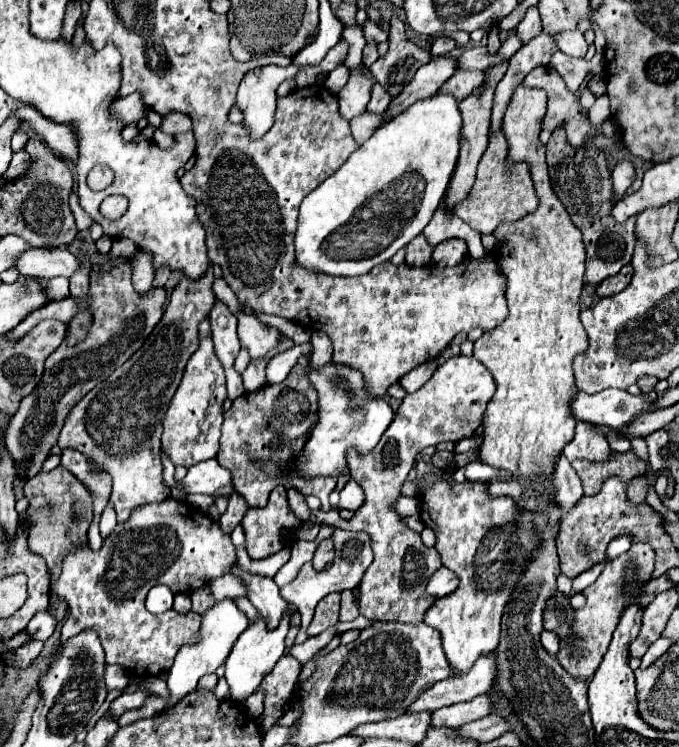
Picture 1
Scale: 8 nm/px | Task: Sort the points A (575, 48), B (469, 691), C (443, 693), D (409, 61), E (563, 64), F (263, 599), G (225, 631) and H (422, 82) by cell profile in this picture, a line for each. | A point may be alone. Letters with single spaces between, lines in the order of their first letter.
A
B C
D
E
F
G
H

